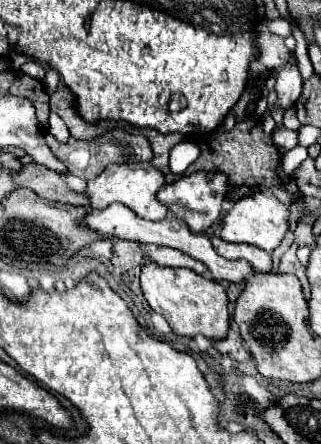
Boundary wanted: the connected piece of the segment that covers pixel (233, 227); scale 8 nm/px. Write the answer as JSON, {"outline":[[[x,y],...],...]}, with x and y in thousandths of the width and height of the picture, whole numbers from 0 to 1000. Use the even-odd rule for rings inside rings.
{"outline":[[[804,432],[804,437],[785,437],[773,446],[729,455],[729,464],[698,482],[685,536],[698,536],[704,545],[785,550],[785,554],[804,554],[829,568],[847,568],[872,554],[879,536],[891,532],[891,523],[903,514],[897,486],[903,486],[897,464],[885,464],[860,441],[847,441],[835,432]]]}

